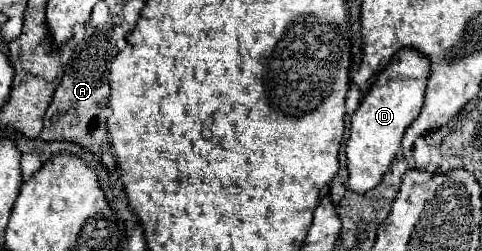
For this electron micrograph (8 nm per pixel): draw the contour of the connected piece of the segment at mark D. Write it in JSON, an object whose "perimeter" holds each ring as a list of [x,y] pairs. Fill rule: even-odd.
{"perimeter":[[[405,47],[397,51],[391,63],[377,75],[361,105],[351,117],[351,133],[347,139],[347,167],[349,167],[349,187],[357,193],[367,193],[371,187],[379,185],[391,161],[401,149],[401,139],[405,129],[421,113],[423,95],[429,79],[431,63],[429,57]]]}

